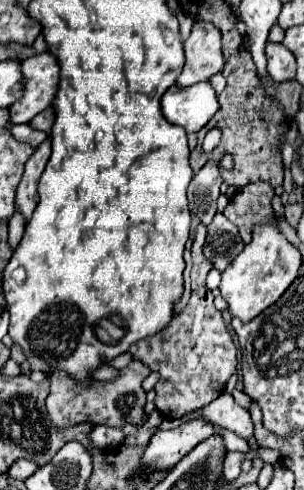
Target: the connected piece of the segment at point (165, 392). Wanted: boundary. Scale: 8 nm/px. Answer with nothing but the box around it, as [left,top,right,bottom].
[131,225,237,419]

